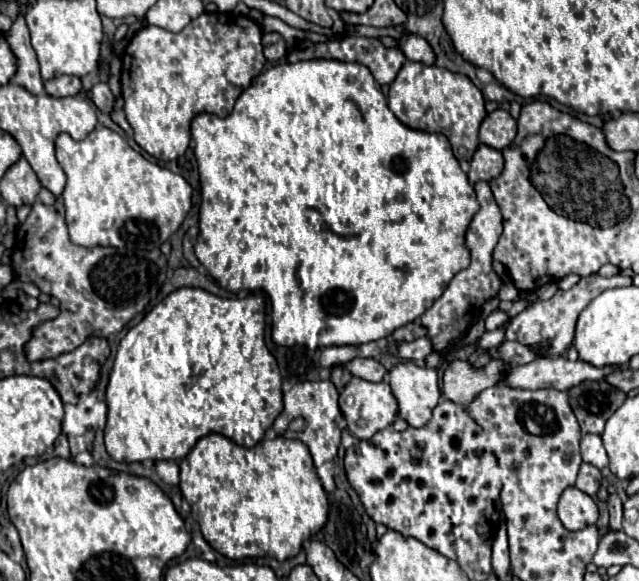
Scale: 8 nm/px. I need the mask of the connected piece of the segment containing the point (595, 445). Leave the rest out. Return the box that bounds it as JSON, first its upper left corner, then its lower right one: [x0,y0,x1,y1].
[582,435,608,469]

